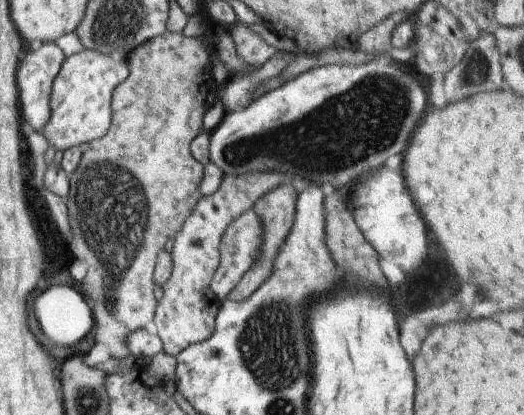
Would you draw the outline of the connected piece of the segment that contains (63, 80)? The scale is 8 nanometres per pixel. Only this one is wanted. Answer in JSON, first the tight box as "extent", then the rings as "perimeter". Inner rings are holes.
{"extent":[42,48,128,151],"perimeter":[[[85,48],[84,51],[65,59],[51,92],[50,120],[44,123],[44,129],[42,129],[50,146],[56,150],[66,151],[70,148],[80,147],[82,143],[88,143],[88,141],[92,143],[92,141],[103,137],[112,122],[111,106],[114,89],[117,89],[118,85],[121,85],[128,78],[128,75],[128,61],[115,59],[95,50]]]}

